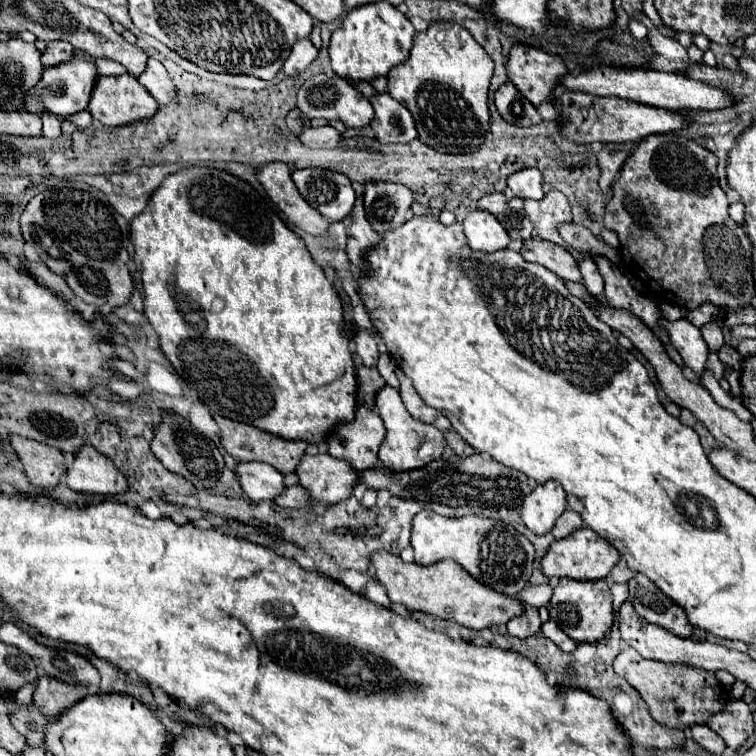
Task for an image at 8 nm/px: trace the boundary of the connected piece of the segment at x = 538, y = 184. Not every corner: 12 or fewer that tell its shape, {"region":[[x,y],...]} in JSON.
{"region":[[521,169],[507,179],[519,199],[543,199],[543,177]]}

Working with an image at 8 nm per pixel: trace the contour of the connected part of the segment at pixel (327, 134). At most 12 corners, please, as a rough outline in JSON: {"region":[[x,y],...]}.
{"region":[[331,125],[309,127],[299,141],[311,149],[333,149],[341,135]]}

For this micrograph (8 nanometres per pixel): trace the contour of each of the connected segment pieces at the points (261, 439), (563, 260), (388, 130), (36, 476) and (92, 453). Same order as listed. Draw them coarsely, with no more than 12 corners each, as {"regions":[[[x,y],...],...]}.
{"regions":[[[215,415],[221,447],[237,461],[293,473],[305,441],[287,441]],[[543,239],[525,241],[521,255],[565,281],[583,281],[577,259]],[[391,95],[369,99],[371,129],[379,143],[409,143],[417,137],[409,109]],[[9,437],[29,481],[55,487],[63,453],[33,439]],[[77,449],[65,481],[73,491],[119,495],[129,489],[113,461]]]}

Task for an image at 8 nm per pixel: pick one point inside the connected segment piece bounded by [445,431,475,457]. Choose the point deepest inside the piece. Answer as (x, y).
(463, 449)

